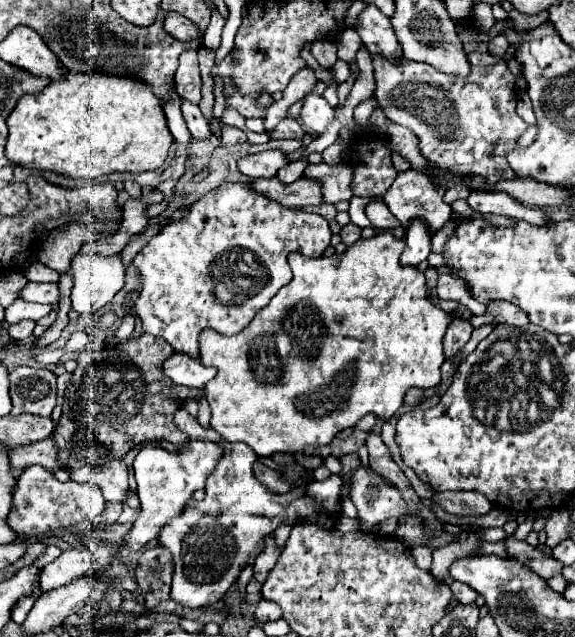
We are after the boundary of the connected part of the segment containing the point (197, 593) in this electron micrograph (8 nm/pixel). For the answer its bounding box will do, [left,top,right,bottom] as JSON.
[159,443,341,609]

